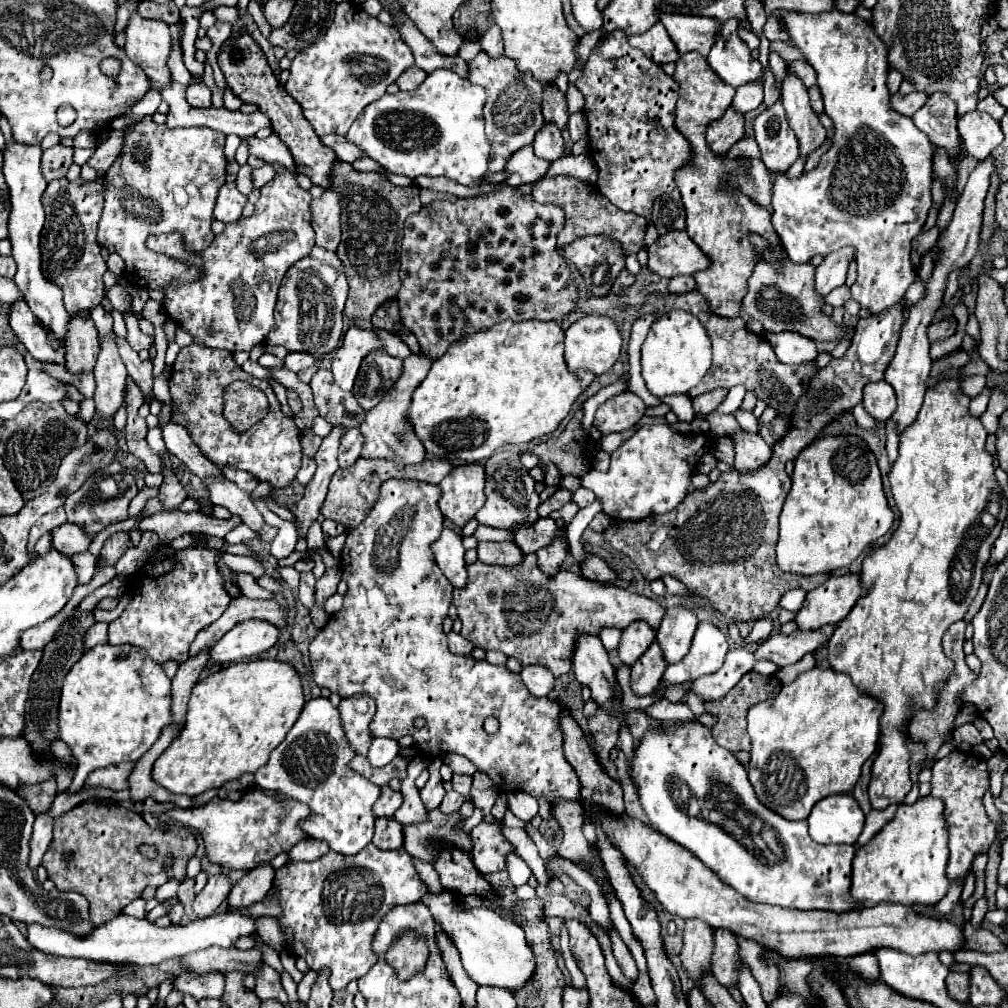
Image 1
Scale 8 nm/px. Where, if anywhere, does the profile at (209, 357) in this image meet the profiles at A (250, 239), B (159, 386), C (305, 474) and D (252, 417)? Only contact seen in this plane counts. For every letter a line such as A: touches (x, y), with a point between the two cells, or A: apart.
A: touches (213, 347)
B: touches (169, 390)
C: touches (299, 467)
D: touches (256, 421)

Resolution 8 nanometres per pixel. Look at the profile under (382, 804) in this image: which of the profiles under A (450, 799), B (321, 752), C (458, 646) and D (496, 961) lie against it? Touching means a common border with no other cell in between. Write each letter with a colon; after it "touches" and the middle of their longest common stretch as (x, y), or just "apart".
A: apart
B: touches (375, 802)
C: apart
D: apart

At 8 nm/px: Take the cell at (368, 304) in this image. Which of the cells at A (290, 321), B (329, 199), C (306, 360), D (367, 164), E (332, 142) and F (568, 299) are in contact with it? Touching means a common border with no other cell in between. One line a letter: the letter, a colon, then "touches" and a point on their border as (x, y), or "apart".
A: touches (346, 280)
B: touches (340, 215)
C: apart
D: touches (368, 171)
E: touches (344, 161)
F: touches (400, 250)

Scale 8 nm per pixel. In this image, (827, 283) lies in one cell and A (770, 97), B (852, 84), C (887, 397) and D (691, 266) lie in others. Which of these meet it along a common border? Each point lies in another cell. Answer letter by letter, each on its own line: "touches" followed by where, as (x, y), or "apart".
A: apart
B: touches (841, 248)
C: apart
D: apart

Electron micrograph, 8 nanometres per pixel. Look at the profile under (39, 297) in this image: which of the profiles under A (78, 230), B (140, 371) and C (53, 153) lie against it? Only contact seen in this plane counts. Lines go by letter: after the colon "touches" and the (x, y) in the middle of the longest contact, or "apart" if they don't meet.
A: touches (41, 258)
B: apart
C: touches (41, 170)

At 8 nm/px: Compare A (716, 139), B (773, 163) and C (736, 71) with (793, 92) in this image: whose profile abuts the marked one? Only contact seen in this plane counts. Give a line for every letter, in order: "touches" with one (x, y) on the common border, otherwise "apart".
A: apart
B: touches (790, 127)
C: apart

